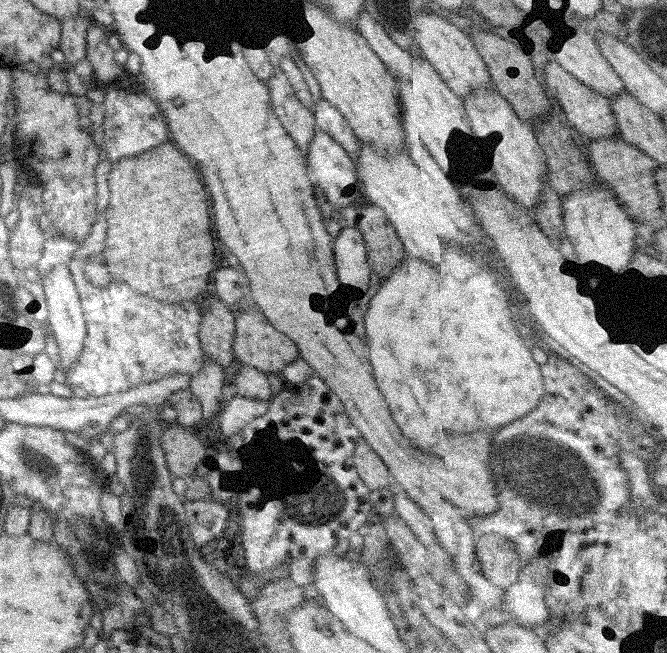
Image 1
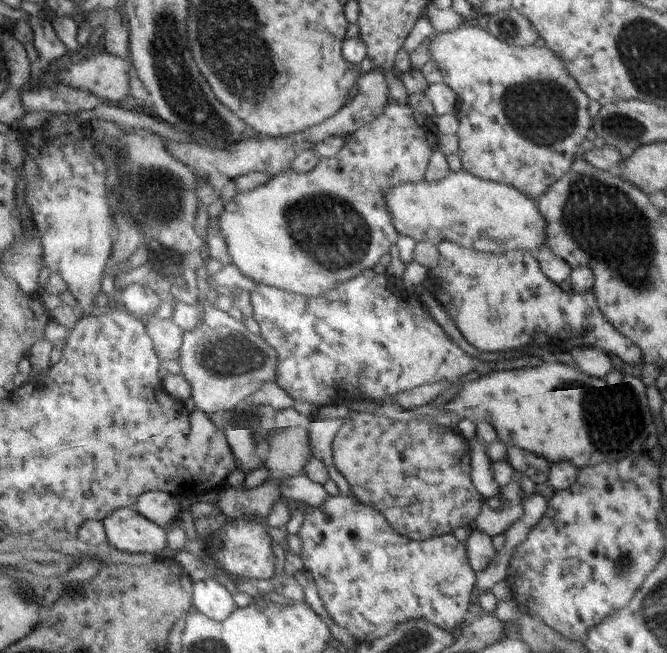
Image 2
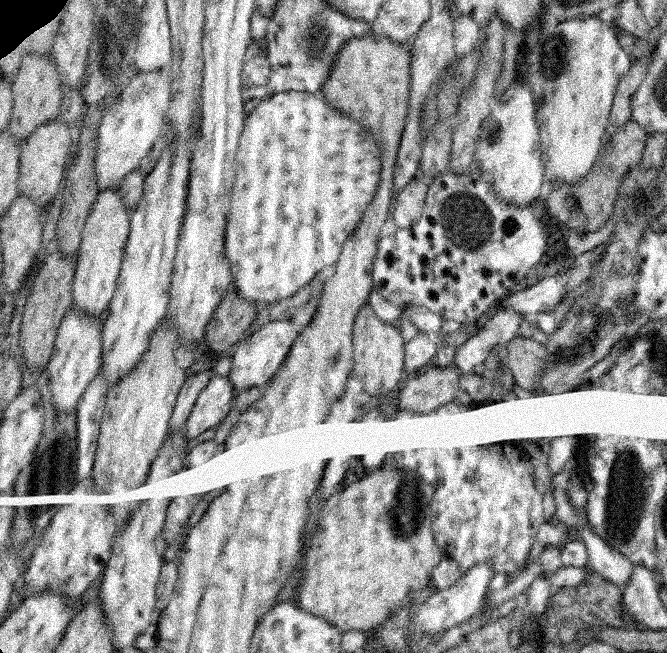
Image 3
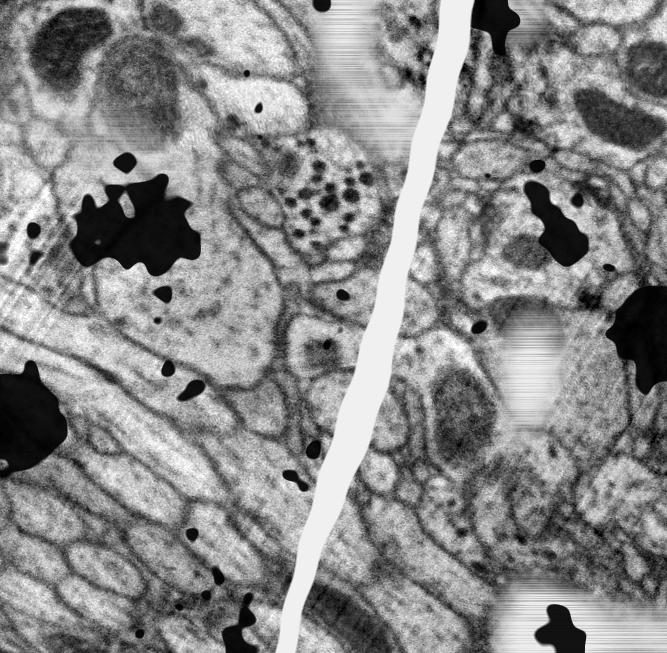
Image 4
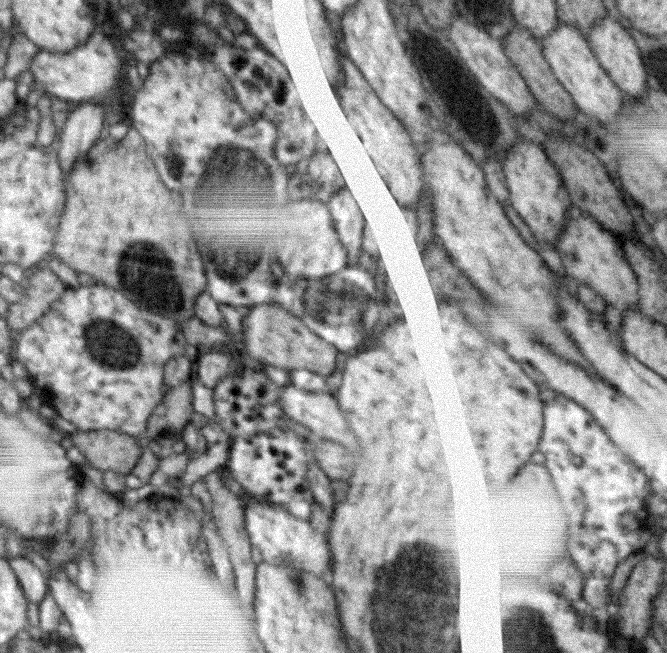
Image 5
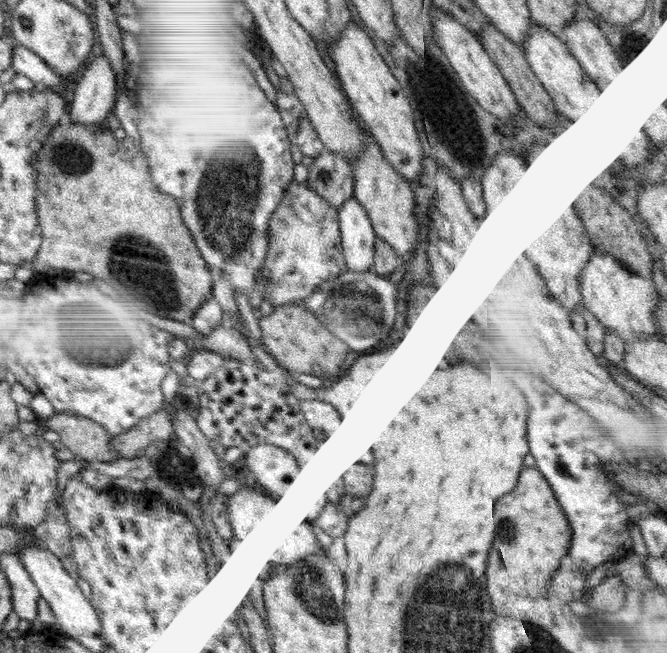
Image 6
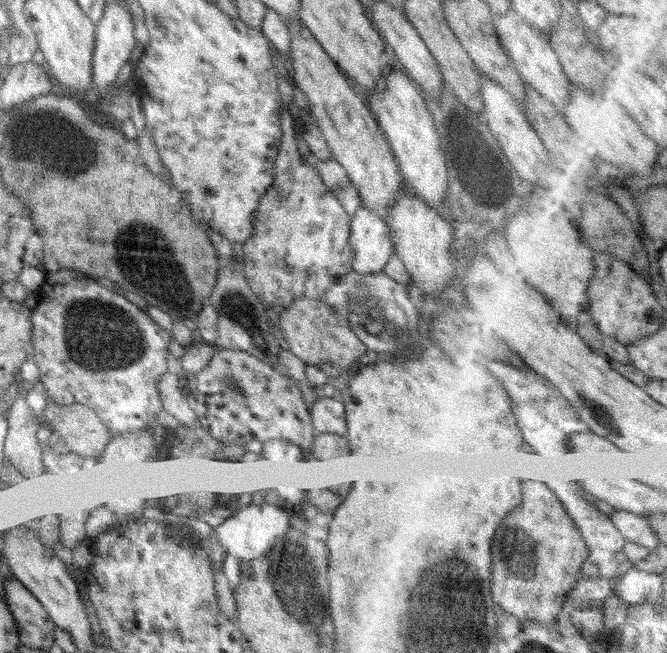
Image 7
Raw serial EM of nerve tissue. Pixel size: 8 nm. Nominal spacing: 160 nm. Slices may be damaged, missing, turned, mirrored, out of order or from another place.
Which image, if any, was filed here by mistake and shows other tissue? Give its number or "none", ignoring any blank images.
2

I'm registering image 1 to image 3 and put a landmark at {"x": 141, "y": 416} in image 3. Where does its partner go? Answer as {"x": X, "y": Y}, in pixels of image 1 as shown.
{"x": 388, "y": 134}

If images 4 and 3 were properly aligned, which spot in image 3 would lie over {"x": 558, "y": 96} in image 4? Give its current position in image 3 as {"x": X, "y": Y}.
{"x": 631, "y": 447}

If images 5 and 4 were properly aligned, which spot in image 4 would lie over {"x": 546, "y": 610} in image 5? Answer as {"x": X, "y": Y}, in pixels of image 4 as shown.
{"x": 37, "y": 107}

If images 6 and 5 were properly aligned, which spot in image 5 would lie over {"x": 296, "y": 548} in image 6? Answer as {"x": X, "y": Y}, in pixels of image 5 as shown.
{"x": 272, "y": 530}

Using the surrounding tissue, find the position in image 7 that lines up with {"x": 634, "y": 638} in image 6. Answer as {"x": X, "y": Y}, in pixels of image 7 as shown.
{"x": 632, "y": 647}

